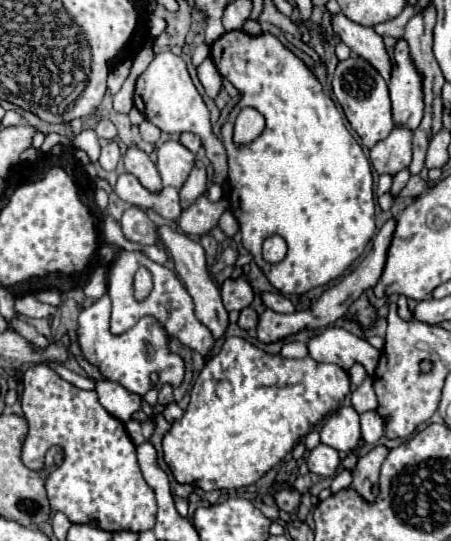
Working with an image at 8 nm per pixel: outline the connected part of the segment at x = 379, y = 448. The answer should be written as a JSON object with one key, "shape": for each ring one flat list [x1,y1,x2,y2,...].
{"shape":[[374,445,366,455,362,455,352,469,352,483,350,489,354,489,366,503,374,503,374,499,380,493,380,467,386,459,388,449,384,445]]}

